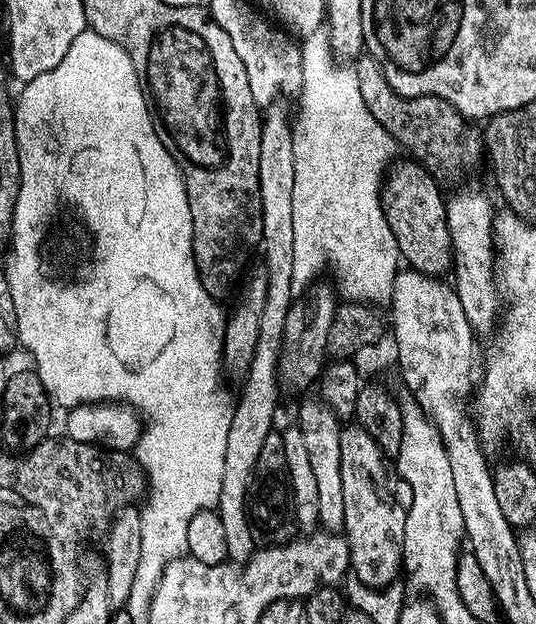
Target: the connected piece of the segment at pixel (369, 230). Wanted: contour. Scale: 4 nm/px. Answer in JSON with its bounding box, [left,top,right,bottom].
[293,28,397,304]

